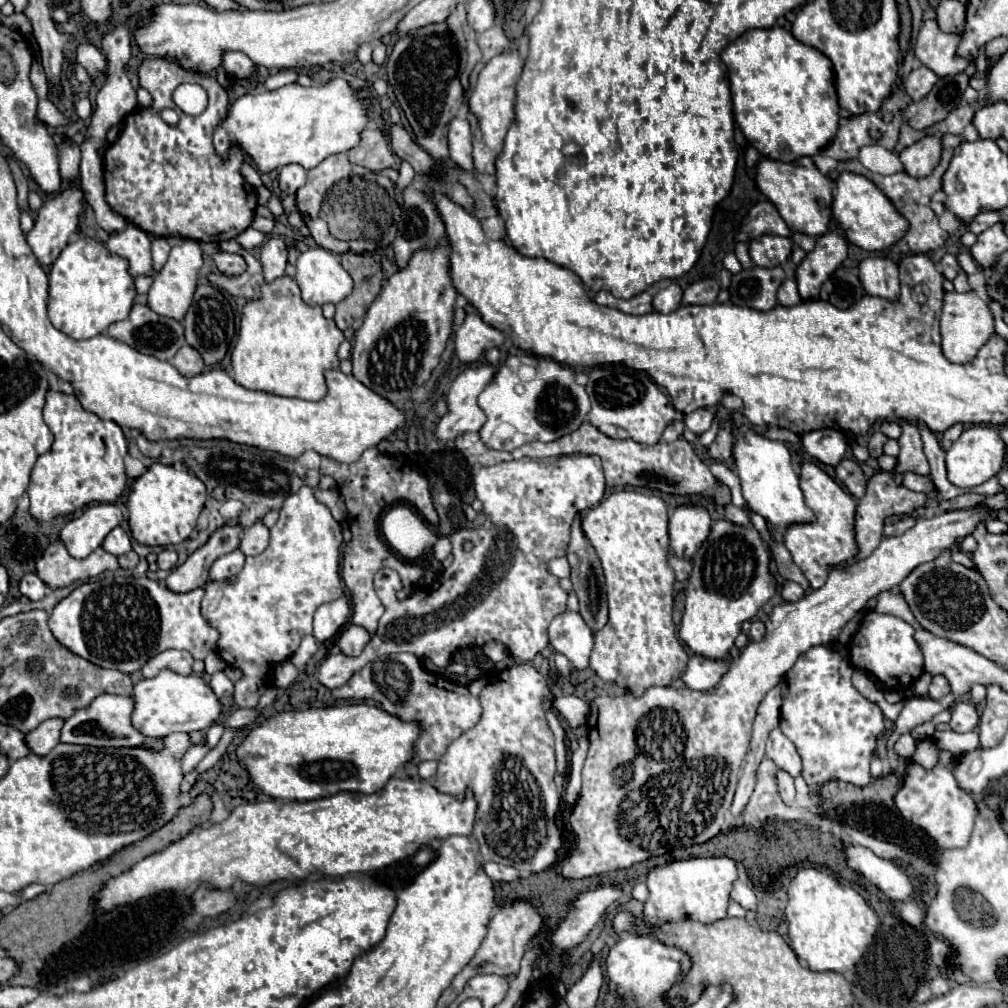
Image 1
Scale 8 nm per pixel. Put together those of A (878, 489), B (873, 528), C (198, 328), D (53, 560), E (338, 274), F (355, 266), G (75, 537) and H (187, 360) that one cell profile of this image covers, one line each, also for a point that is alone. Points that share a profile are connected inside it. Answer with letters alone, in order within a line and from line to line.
A B
C
D
E
F
G
H

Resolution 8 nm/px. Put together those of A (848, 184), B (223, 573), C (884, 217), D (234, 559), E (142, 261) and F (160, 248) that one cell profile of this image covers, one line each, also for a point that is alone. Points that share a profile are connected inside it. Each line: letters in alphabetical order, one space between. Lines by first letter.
A C
B D
E
F

